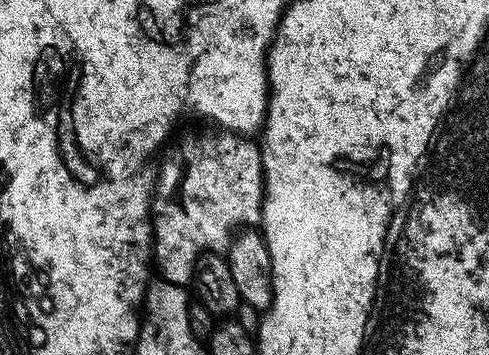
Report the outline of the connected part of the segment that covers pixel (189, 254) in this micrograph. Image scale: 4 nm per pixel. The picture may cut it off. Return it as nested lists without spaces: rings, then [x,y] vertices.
[[[205,129],[202,135],[189,135],[177,148],[174,149],[173,155],[165,159],[165,164],[160,164],[159,170],[155,175],[155,186],[153,188],[153,202],[151,204],[151,218],[153,221],[153,257],[152,262],[155,264],[157,271],[162,280],[166,283],[174,283],[183,288],[188,288],[194,282],[195,272],[197,270],[197,261],[206,253],[225,253],[229,250],[229,243],[233,239],[238,228],[252,228],[261,222],[261,206],[265,200],[265,170],[261,160],[261,149],[256,142],[244,135],[235,135],[232,131]]]

